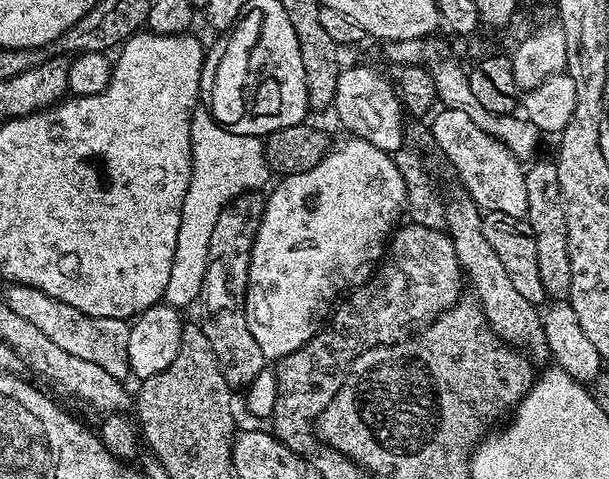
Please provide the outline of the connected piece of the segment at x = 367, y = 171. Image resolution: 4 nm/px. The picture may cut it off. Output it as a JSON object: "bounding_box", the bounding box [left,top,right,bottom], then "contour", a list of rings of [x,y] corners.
{"bounding_box":[245,137,405,360],"contour":[[[346,137],[346,142],[341,147],[330,149],[329,154],[322,162],[315,164],[307,172],[298,174],[286,174],[273,191],[268,191],[265,200],[265,211],[259,224],[259,232],[255,236],[255,244],[251,248],[251,264],[249,265],[249,288],[245,292],[245,315],[247,316],[247,328],[251,328],[251,336],[255,336],[255,344],[263,351],[266,360],[280,360],[286,358],[291,352],[295,352],[307,340],[317,335],[323,323],[331,313],[331,304],[336,303],[346,292],[373,277],[386,249],[387,243],[398,225],[397,217],[402,217],[405,204],[405,189],[403,188],[403,176],[399,176],[399,168],[395,168],[393,155],[384,150],[375,148],[375,144],[367,144],[362,138]]]}

